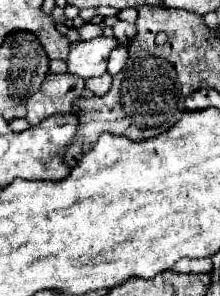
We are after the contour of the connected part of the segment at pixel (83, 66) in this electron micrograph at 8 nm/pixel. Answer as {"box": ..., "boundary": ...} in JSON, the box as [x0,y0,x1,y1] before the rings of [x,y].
{"box":[67,37,119,79],"boundary":[[[97,37],[91,41],[71,43],[67,57],[67,71],[83,79],[103,75],[107,71],[107,57],[119,45],[116,38]]]}

